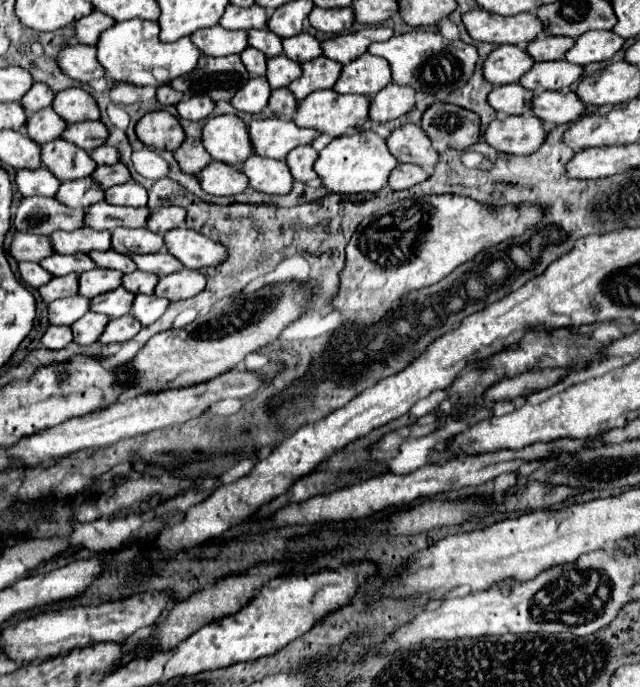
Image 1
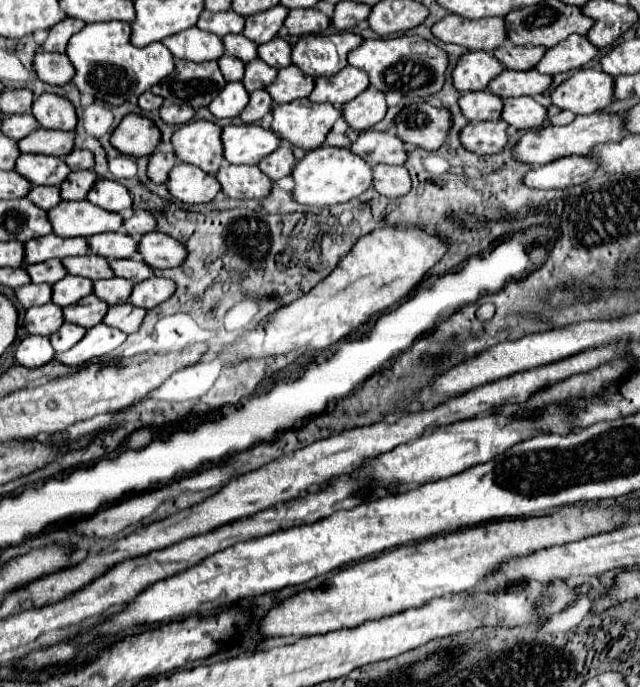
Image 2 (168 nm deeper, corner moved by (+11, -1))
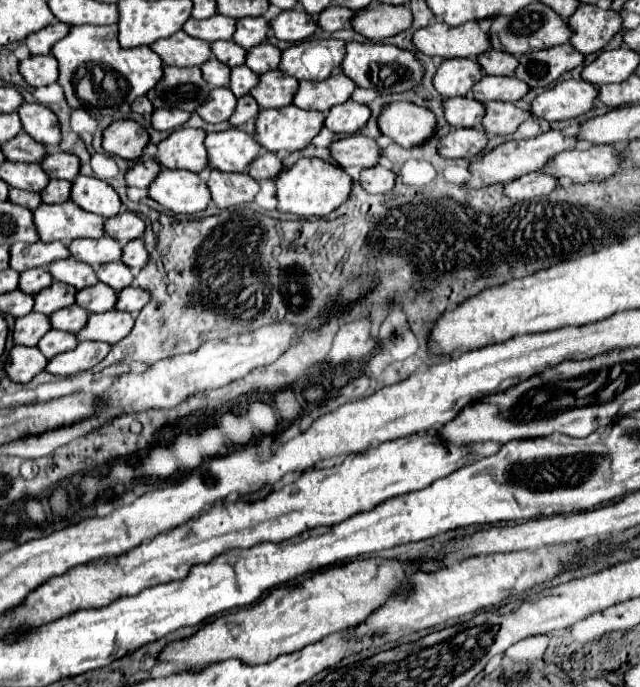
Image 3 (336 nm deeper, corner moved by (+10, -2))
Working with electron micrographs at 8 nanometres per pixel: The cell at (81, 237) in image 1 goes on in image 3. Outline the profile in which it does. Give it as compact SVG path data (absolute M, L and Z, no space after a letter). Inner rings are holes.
M14 243L10 247L10 269L22 273L34 267L48 267L52 261L70 257L70 251L64 243Z

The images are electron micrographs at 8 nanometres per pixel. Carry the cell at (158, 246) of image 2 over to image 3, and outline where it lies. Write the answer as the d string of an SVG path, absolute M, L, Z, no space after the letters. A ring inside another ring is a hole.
M134 239L122 247L122 263L126 263L132 271L138 271L146 265L148 253L144 249L142 239Z

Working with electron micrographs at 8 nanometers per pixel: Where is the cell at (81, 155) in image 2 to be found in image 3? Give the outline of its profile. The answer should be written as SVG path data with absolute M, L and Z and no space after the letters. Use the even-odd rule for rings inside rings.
M48 153L42 159L42 169L48 173L50 179L64 179L64 181L74 181L80 171L80 159L72 153Z

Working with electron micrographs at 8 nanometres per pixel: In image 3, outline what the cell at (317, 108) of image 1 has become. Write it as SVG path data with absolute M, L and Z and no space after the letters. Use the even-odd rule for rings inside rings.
M294 105L282 109L262 109L256 117L256 141L284 157L292 151L304 149L324 125L324 115L318 111L304 111Z

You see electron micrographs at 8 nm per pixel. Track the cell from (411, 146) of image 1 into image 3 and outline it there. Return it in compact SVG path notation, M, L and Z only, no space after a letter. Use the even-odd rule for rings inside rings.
M350 135L344 139L332 141L328 149L330 149L334 163L347 169L355 181L359 180L362 169L374 167L380 157L380 149L376 141L364 135Z

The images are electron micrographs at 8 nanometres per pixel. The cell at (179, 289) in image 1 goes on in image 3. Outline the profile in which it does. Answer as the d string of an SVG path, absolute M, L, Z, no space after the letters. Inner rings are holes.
M130 285L130 287L126 287L126 289L122 289L122 291L118 293L116 309L128 311L128 313L136 315L148 301L150 301L150 295L148 295L146 291L142 291L142 289L136 287L136 285Z

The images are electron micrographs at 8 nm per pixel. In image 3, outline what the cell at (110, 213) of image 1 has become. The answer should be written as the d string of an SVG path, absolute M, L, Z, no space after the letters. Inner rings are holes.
M70 201L34 209L34 225L38 227L40 241L62 241L66 245L78 237L96 239L104 235L104 219L82 211Z

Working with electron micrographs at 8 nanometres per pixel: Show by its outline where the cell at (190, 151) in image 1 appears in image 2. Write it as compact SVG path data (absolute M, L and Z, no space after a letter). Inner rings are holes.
M153 152L149 160L147 174L153 182L165 184L165 178L169 178L169 170L177 164L177 156L173 152Z

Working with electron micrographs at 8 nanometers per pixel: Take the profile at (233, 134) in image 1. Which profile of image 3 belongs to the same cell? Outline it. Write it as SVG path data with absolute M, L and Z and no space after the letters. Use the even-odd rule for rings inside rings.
M176 129L166 139L162 139L156 147L156 161L164 169L186 169L186 171L202 171L206 169L206 133L202 129Z

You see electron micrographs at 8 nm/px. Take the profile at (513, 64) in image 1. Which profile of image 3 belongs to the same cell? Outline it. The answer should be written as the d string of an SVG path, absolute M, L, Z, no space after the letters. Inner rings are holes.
M446 59L434 73L432 83L442 97L464 97L480 79L482 69L476 59Z

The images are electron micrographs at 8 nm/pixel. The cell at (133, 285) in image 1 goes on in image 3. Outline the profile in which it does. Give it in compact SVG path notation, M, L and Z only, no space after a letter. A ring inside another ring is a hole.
M104 283L84 287L82 291L76 293L76 305L86 307L86 311L90 311L90 313L110 311L116 305L116 291L112 291Z

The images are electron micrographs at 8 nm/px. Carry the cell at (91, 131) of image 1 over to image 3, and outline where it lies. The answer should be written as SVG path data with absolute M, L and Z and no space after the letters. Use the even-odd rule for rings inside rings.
M18 133L14 139L2 143L2 153L6 155L6 161L40 163L46 155L46 147L40 147L26 133Z

